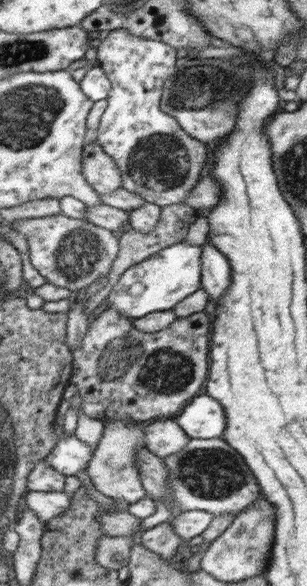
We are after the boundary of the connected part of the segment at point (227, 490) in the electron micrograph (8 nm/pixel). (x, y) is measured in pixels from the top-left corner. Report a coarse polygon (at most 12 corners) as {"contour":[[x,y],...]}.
{"contour":[[222,438],[164,458],[173,500],[155,500],[142,532],[174,507],[235,516],[260,487]]}

